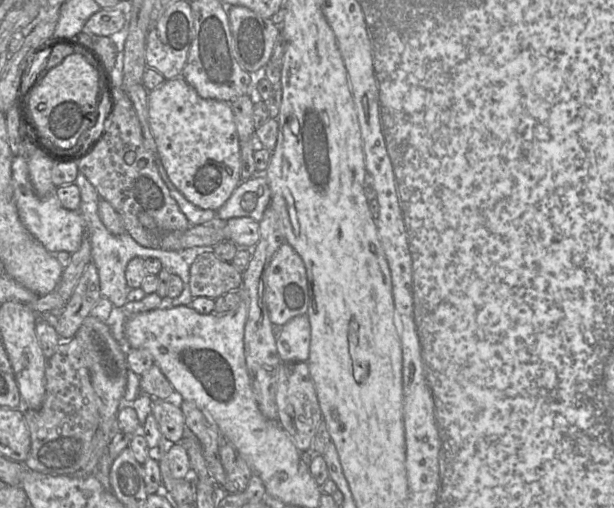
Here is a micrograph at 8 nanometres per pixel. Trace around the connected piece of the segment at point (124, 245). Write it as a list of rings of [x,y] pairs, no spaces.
[[[78,173],[75,182],[80,190],[81,203],[79,212],[85,223],[85,231],[91,241],[91,261],[96,265],[100,279],[100,290],[102,297],[109,299],[115,307],[123,307],[127,302],[127,293],[130,289],[125,278],[125,270],[128,262],[134,257],[157,258],[162,267],[166,268],[170,274],[178,275],[183,284],[182,292],[175,298],[162,298],[159,308],[173,308],[179,305],[190,305],[193,297],[190,292],[190,266],[178,251],[168,251],[159,248],[144,247],[137,243],[128,232],[120,235],[113,235],[102,223],[98,204],[101,199],[96,188],[82,174]]]

